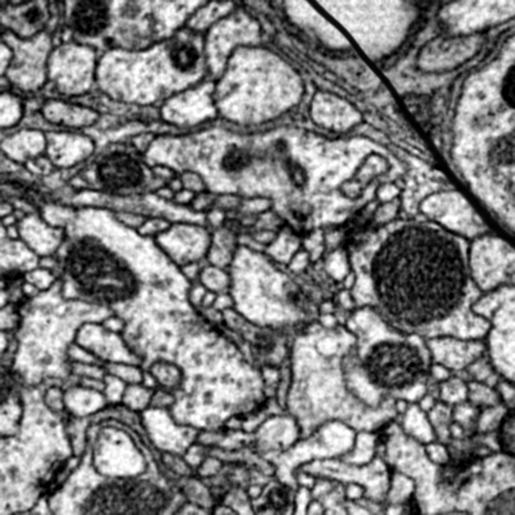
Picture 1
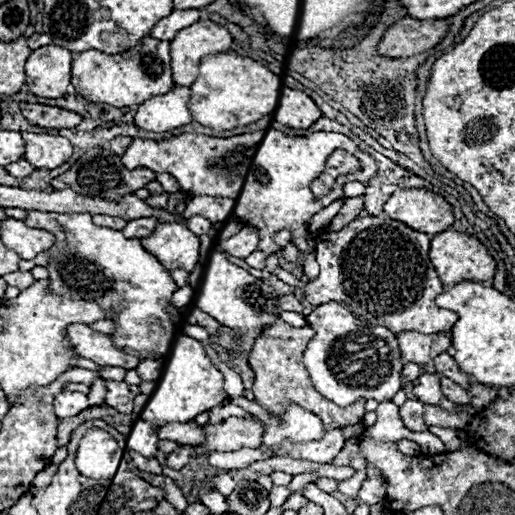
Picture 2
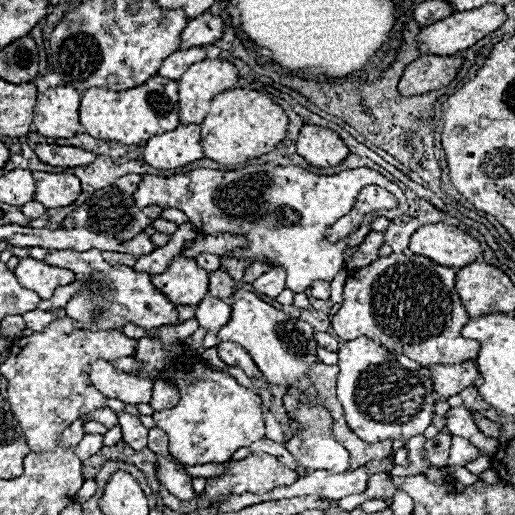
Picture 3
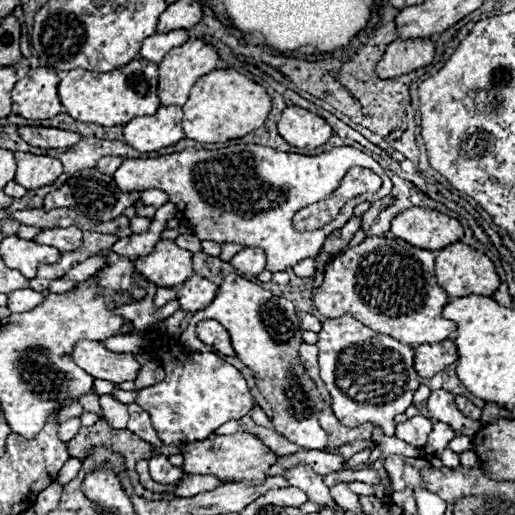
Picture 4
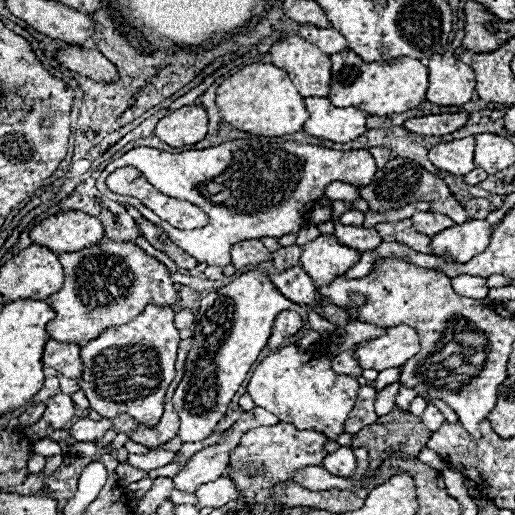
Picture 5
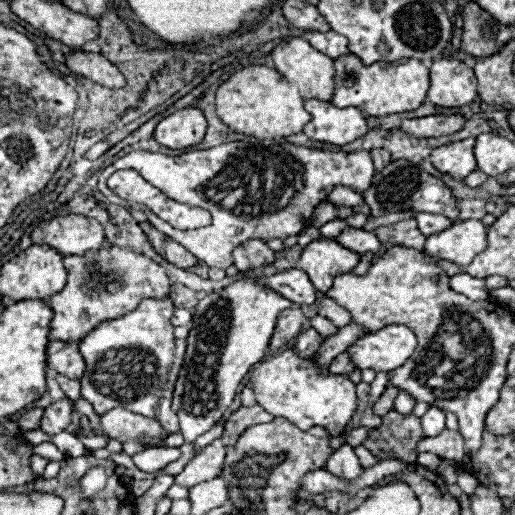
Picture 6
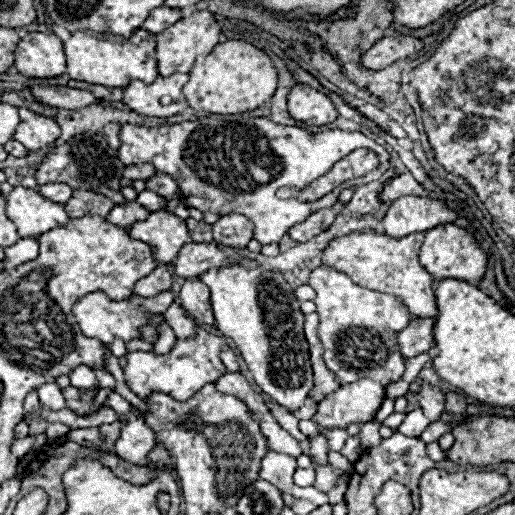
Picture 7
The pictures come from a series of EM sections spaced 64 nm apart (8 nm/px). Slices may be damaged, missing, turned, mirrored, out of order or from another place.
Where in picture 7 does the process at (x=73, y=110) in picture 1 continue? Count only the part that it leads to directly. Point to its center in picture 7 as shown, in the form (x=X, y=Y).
(x=61, y=97)

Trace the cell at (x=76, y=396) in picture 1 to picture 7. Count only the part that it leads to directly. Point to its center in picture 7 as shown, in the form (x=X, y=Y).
(x=51, y=396)

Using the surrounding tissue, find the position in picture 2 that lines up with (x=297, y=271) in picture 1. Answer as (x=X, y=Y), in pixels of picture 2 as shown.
(x=258, y=266)

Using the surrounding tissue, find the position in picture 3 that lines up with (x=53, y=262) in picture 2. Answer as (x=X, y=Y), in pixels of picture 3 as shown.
(x=68, y=300)

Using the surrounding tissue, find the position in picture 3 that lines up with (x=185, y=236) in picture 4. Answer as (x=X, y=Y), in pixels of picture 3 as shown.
(x=204, y=257)

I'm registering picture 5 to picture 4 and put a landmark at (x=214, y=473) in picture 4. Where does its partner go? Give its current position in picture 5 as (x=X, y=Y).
(x=288, y=465)

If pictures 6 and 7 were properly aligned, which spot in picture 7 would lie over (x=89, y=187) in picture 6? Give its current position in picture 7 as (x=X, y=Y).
(x=400, y=164)

